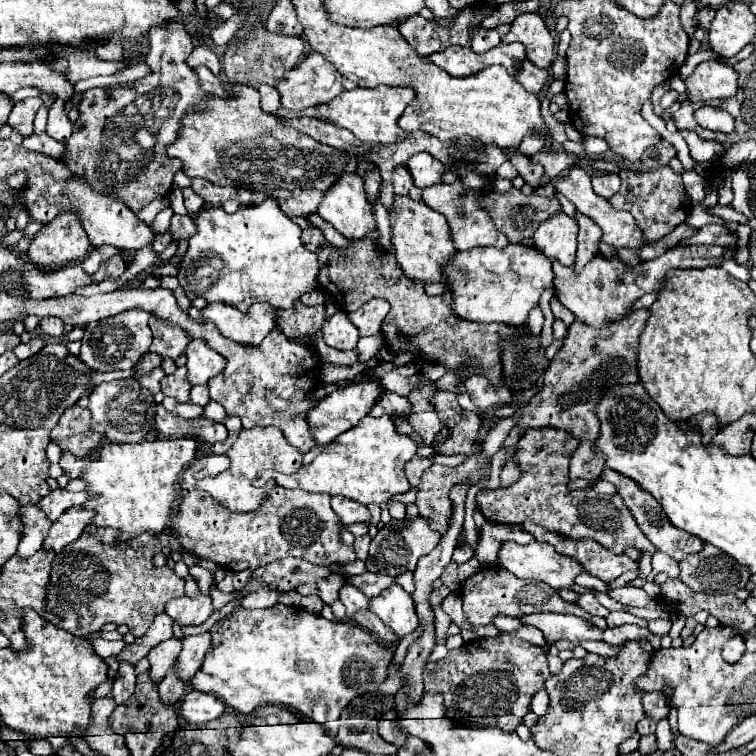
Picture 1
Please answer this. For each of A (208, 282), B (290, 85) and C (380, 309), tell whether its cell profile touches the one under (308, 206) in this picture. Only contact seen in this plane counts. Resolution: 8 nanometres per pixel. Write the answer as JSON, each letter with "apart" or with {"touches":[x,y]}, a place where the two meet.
{"A":{"touches":[279,206]},"B":"apart","C":"apart"}

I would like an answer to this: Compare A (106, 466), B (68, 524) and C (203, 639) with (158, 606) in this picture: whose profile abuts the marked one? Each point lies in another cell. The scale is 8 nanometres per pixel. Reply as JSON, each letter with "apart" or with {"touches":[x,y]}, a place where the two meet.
{"A":{"touches":[111,528]},"B":{"touches":[74,540]},"C":"apart"}

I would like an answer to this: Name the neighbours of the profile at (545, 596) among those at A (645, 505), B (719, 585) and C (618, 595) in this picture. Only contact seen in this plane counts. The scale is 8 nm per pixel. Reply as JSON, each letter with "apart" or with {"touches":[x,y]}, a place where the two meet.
{"A":"apart","B":"apart","C":"apart"}

